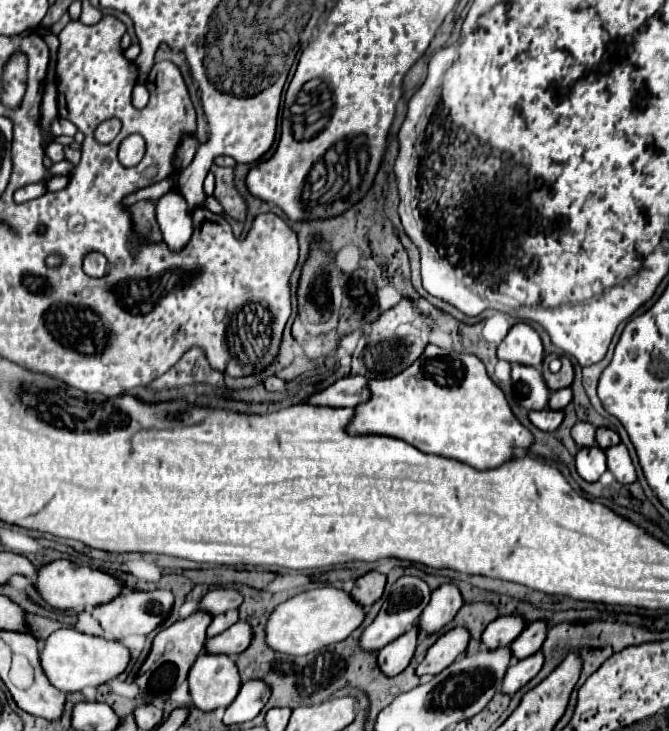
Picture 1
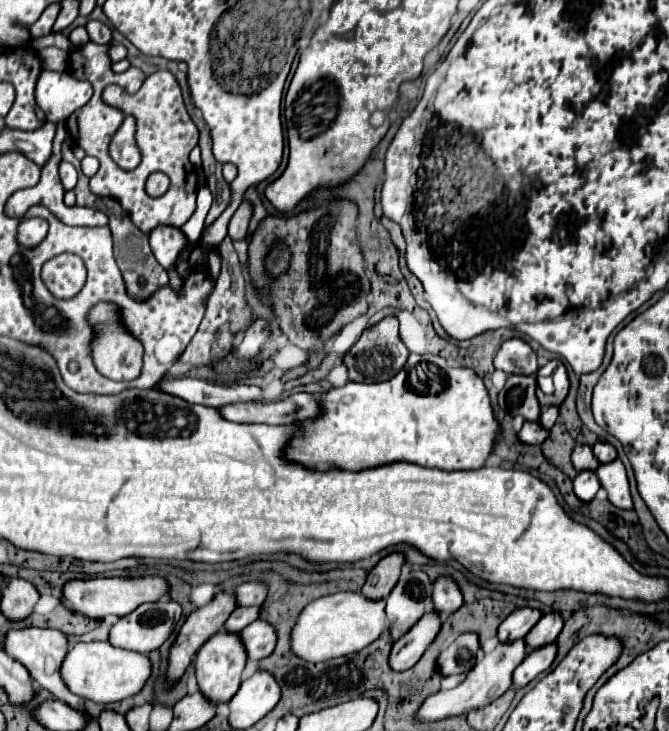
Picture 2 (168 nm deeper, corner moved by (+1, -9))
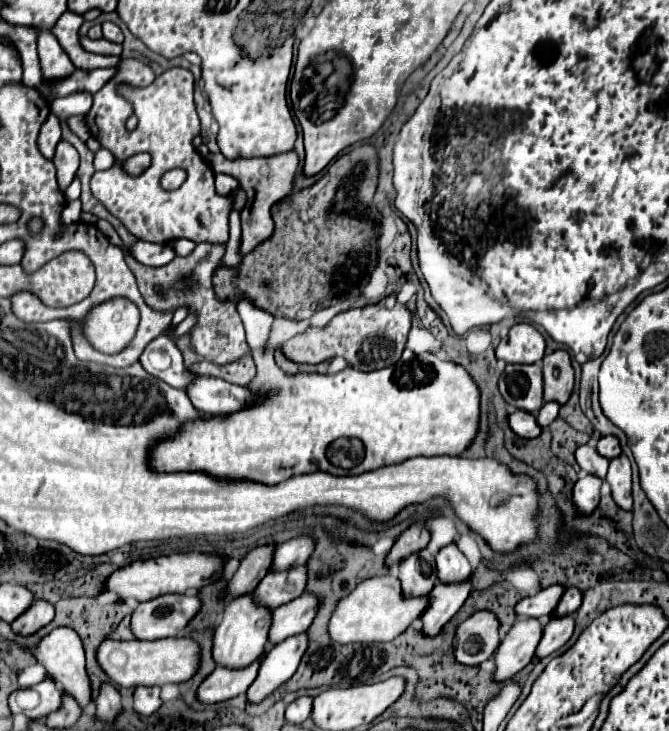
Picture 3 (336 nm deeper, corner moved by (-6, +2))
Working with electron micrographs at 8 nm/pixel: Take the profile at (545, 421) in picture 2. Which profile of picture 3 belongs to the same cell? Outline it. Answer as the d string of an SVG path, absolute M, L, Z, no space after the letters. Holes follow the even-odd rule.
M546 402L546 404L538 410L538 414L536 414L536 422L538 422L542 428L550 426L550 424L558 418L558 410L560 410L560 404L556 404L556 402Z

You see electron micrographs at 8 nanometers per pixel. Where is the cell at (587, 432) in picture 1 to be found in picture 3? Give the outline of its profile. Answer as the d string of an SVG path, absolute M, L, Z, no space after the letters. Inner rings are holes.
M584 444L576 450L576 462L582 468L582 472L586 474L594 474L598 478L606 478L608 472L608 460L604 456L598 454L596 448Z

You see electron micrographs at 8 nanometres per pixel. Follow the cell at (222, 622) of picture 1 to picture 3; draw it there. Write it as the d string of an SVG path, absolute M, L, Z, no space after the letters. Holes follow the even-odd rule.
M306 566L288 568L282 572L268 572L254 590L254 604L274 610L284 602L302 596L304 584L306 584Z

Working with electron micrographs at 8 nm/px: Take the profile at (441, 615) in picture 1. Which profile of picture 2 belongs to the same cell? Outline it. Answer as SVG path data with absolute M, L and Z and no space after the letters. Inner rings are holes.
M439 577L433 585L435 585L435 589L433 589L435 611L439 611L439 613L445 613L445 611L453 613L453 611L457 611L463 605L461 589L455 583L453 577Z

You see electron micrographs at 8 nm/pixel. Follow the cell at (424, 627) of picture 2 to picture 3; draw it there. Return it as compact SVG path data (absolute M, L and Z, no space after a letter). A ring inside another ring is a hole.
M470 580L460 584L436 584L428 594L428 608L418 616L422 622L420 634L428 638L440 634L444 624L460 610L470 590Z

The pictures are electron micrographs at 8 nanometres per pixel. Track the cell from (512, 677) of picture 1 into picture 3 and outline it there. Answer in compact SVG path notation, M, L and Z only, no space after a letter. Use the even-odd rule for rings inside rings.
M574 616L550 618L544 626L542 640L536 648L536 658L542 660L542 658L550 656L552 652L556 652L558 648L562 648L570 640L572 632L574 632Z

